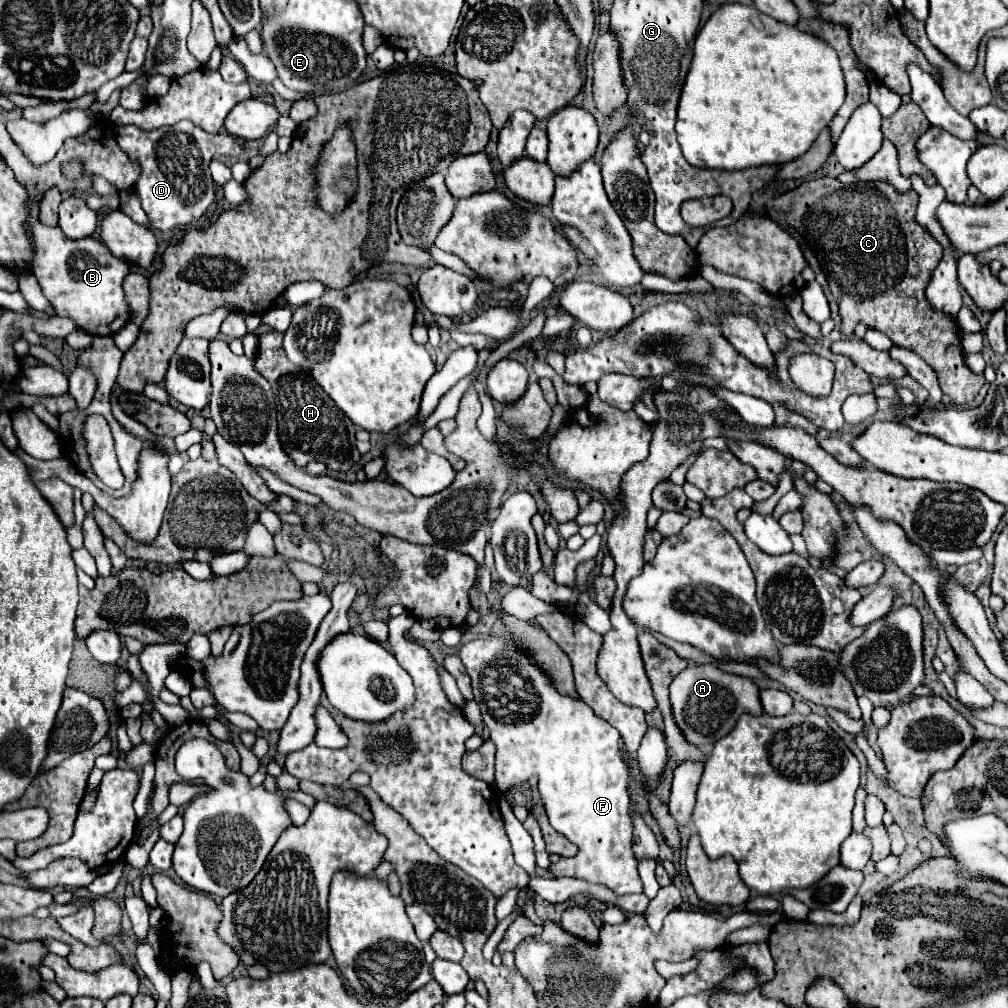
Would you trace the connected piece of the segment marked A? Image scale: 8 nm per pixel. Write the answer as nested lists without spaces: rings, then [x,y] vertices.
[[[689,665],[681,671],[671,683],[671,705],[673,717],[681,727],[687,741],[701,747],[703,751],[711,749],[711,745],[727,735],[743,713],[749,715],[763,715],[763,705],[759,699],[759,687],[739,675],[731,675],[721,671],[717,665]]]

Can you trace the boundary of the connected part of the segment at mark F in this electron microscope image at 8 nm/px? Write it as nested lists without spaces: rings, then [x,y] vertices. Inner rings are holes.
[[[489,635],[487,639],[475,639],[475,641],[469,641],[467,645],[463,645],[459,649],[459,657],[463,661],[463,665],[467,667],[467,673],[471,677],[471,687],[473,687],[473,695],[475,695],[475,701],[479,703],[481,707],[481,713],[483,713],[483,721],[489,729],[489,739],[495,743],[497,747],[497,753],[495,753],[495,783],[497,787],[505,793],[507,789],[515,787],[515,785],[523,785],[527,783],[533,775],[537,775],[539,779],[539,793],[543,797],[543,807],[547,811],[547,817],[549,817],[549,823],[555,831],[559,831],[561,835],[565,835],[571,843],[575,843],[579,847],[577,855],[571,857],[571,859],[561,859],[559,863],[551,865],[551,873],[555,877],[579,877],[579,879],[587,879],[591,883],[603,883],[607,885],[609,889],[613,889],[615,893],[623,895],[623,893],[641,893],[643,891],[643,885],[641,885],[641,877],[639,877],[639,871],[637,871],[637,861],[633,859],[633,851],[631,851],[631,845],[633,845],[633,823],[631,823],[631,815],[629,815],[629,795],[627,795],[627,765],[623,763],[619,751],[621,751],[621,735],[615,727],[611,727],[607,721],[599,719],[595,715],[595,711],[585,705],[581,699],[575,699],[571,695],[561,695],[559,691],[555,691],[555,683],[551,683],[551,675],[547,675],[545,671],[539,671],[539,667],[535,667],[535,663],[531,663],[531,653],[529,651],[519,651],[517,647],[511,647],[511,639],[507,639],[507,635]]]

